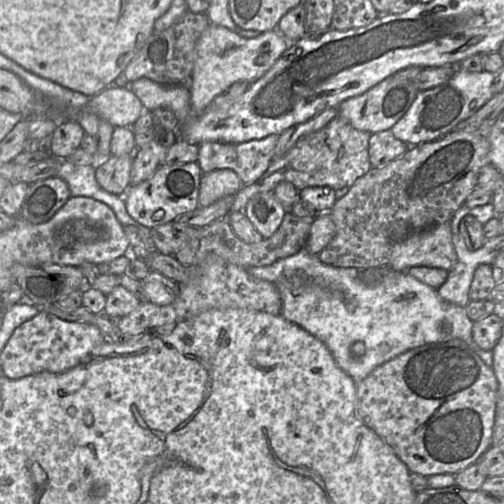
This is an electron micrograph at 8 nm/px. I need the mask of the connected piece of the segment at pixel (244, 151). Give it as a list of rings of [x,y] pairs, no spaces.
[[[279,135],[242,143],[204,142],[199,145],[198,159],[202,173],[231,169],[243,185],[257,181],[274,160]]]

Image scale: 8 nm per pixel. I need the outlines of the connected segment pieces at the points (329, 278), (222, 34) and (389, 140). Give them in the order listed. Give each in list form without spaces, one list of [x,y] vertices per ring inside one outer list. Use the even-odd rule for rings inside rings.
[[[304,247],[271,265],[251,267],[247,270],[249,275],[276,286],[282,304],[280,315],[321,340],[330,350],[338,366],[356,383],[366,378],[378,366],[408,350],[451,339],[463,340],[476,351],[487,366],[492,366],[492,351],[479,349],[473,342],[473,321],[467,316],[465,307],[444,300],[437,289],[419,281],[406,271],[388,270],[377,285],[369,286],[358,277],[359,269],[324,264],[318,254],[311,254]],[[442,321],[450,323],[449,333],[440,330]]]
[[[210,24],[195,46],[192,72],[191,109],[200,116],[218,95],[237,82],[254,83],[265,75],[291,45],[277,30],[262,33],[256,38],[244,38],[228,28]]]
[[[391,129],[373,133],[369,138],[369,160],[372,167],[381,167],[403,155],[409,145],[397,139]]]

